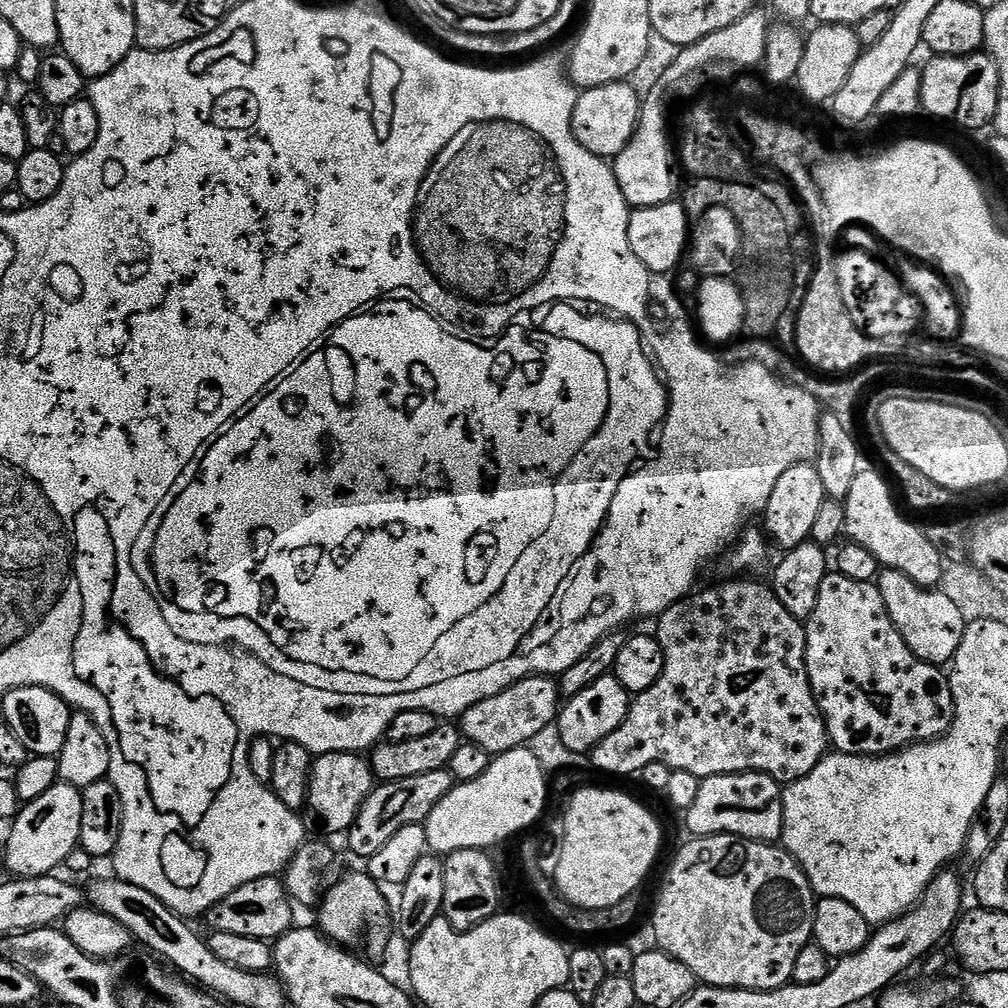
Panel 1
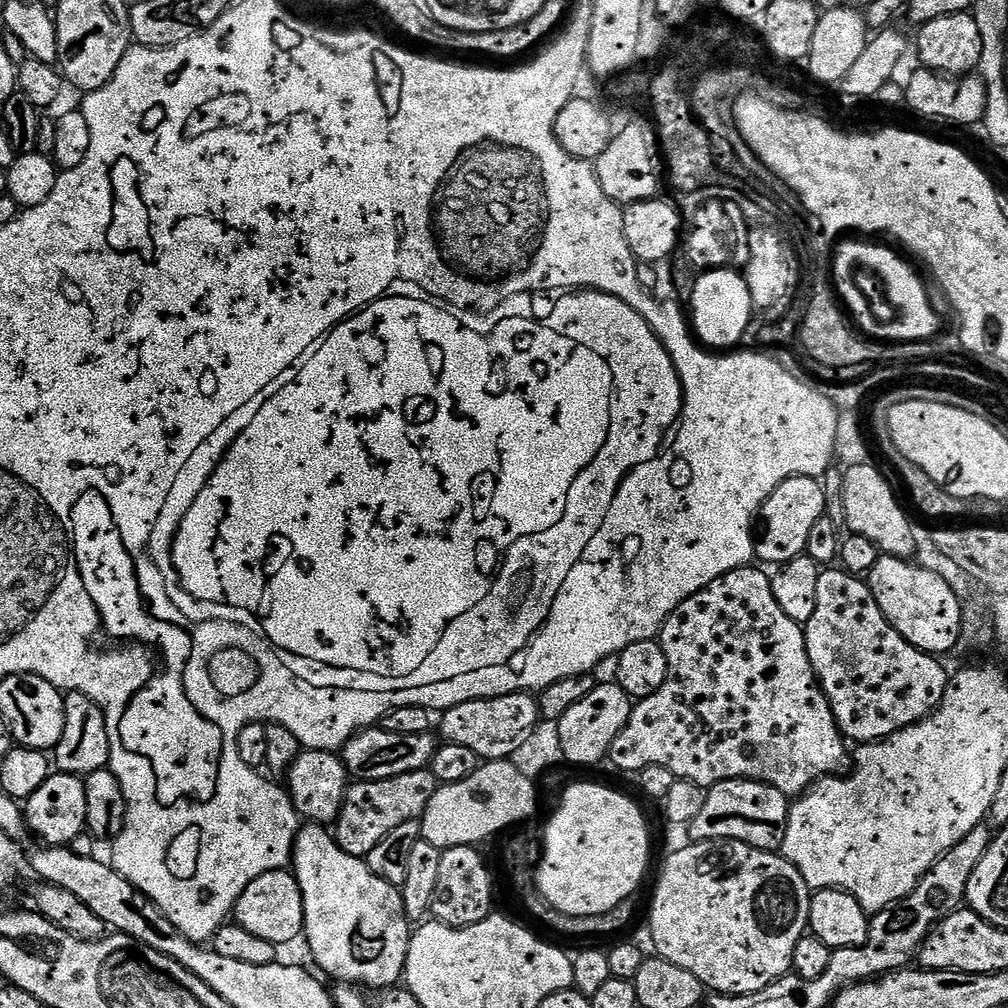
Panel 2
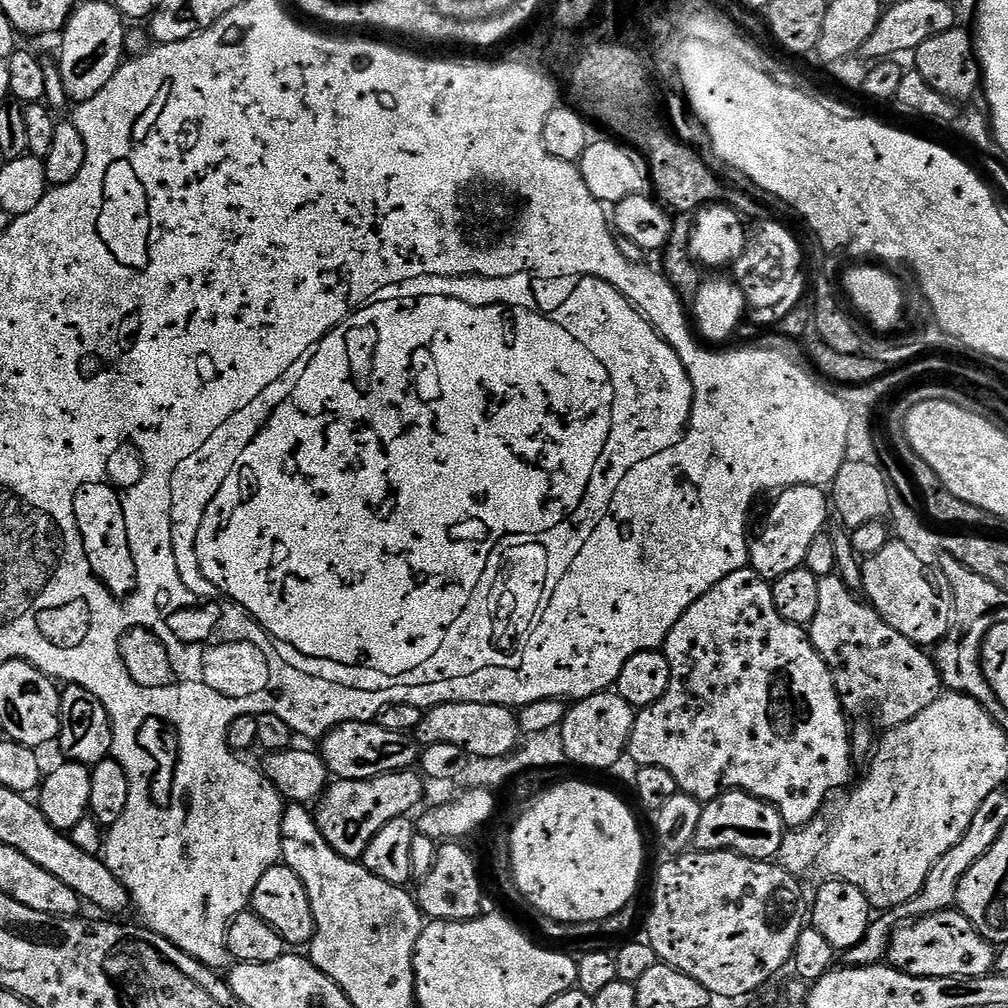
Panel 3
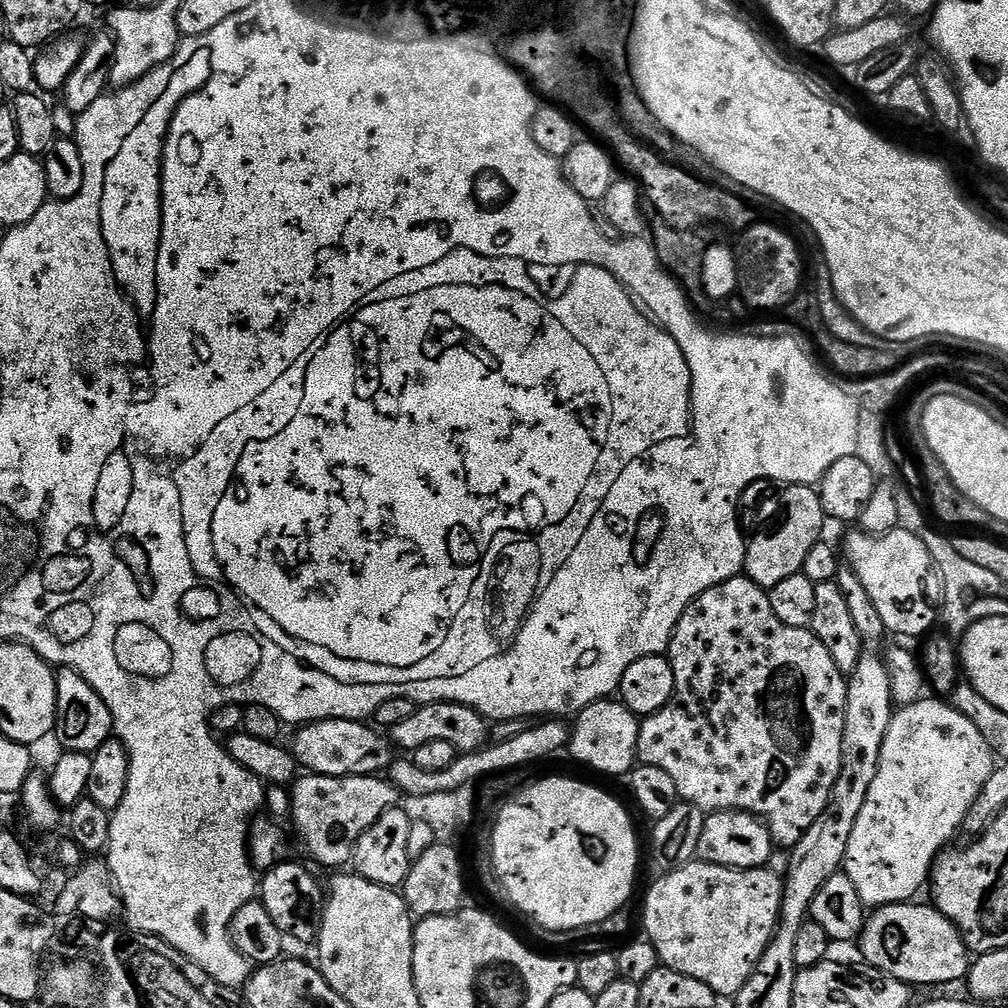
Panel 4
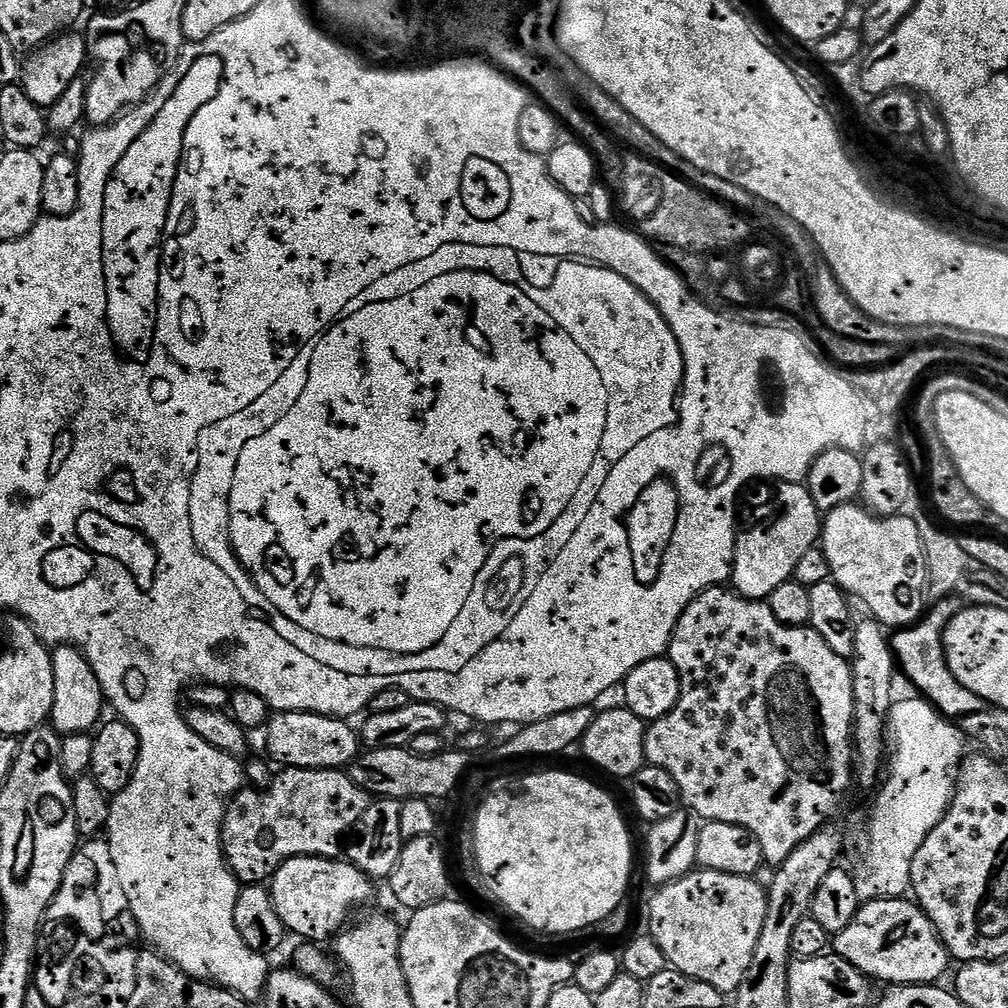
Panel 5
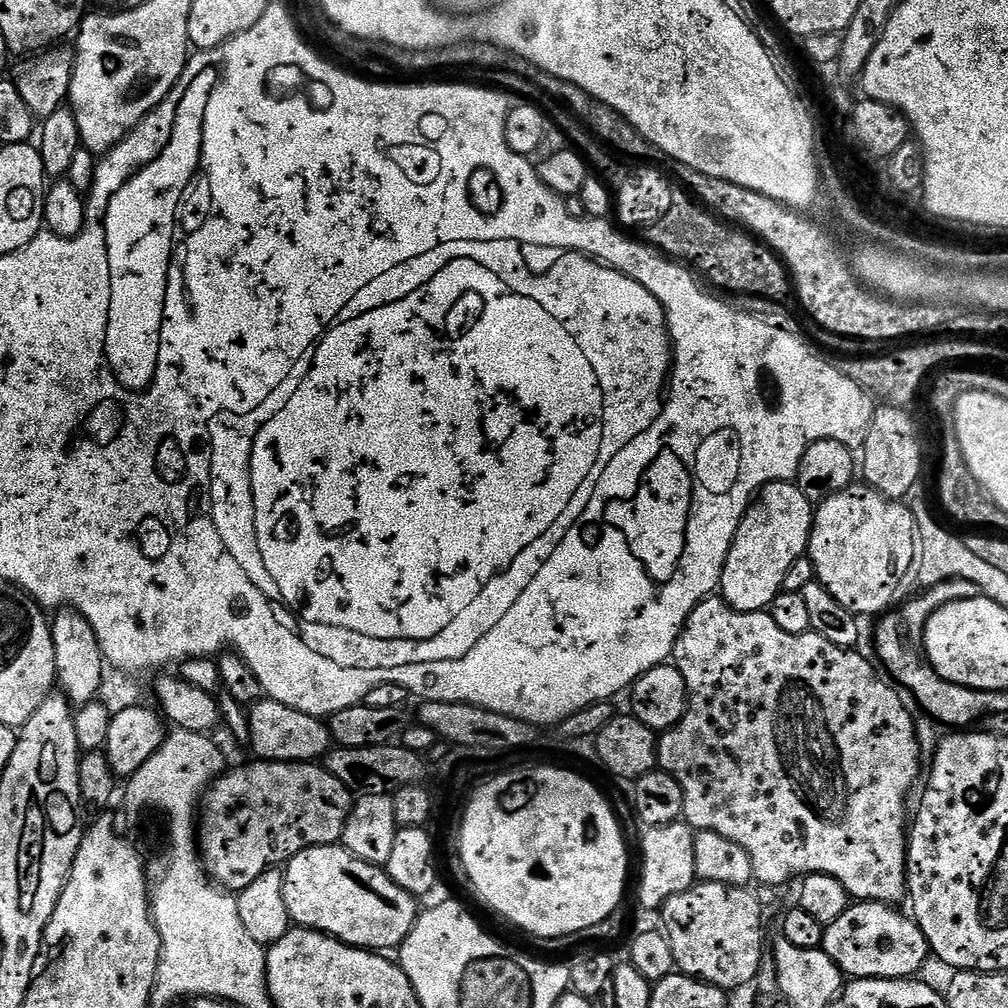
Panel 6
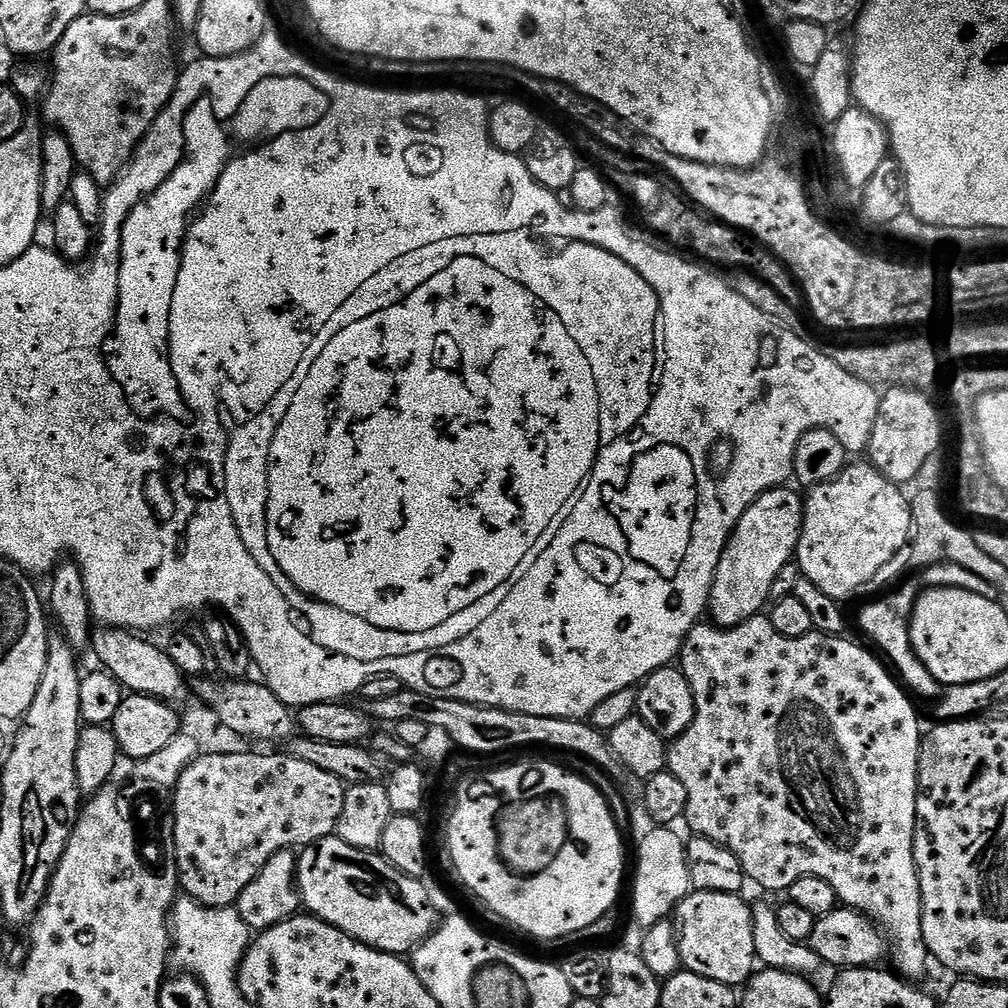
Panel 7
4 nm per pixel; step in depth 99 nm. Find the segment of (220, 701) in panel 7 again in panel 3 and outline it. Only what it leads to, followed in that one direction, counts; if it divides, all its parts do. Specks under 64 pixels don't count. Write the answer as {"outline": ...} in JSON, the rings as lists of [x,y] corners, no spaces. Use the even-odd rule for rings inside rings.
{"outline":[[[359,720],[331,728],[319,741],[318,751],[336,780],[369,780],[411,769],[417,763],[422,748],[409,733],[382,730],[378,722]]]}

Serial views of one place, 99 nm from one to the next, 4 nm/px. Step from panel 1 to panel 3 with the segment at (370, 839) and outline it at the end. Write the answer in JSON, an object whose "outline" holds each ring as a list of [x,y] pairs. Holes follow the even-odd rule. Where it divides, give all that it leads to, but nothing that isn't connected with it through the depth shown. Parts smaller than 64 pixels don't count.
{"outline":[[[405,770],[382,774],[369,780],[336,780],[329,783],[314,808],[318,830],[338,855],[359,861],[366,846],[370,846],[370,838],[374,838],[374,834],[378,834],[386,822],[408,816],[421,806],[424,782],[419,771]]]}

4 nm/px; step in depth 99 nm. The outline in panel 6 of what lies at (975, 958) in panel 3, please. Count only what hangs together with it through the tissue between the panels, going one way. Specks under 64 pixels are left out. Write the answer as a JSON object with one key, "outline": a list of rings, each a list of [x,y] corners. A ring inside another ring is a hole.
{"outline":[[[861,900],[849,903],[848,909],[834,923],[827,925],[824,930],[823,952],[848,978],[861,980],[903,980],[917,975],[916,972],[927,960],[930,960],[928,940],[925,938],[919,925],[911,915],[903,916],[891,904],[883,900]]]}

